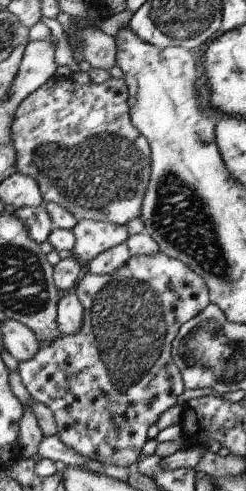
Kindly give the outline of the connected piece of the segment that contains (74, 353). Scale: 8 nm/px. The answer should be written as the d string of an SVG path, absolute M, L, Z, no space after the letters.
M160 251L152 256L132 256L119 271L111 275L98 276L85 271L73 291L77 293L84 307L81 329L72 336L60 335L55 341L40 342L40 350L37 355L33 356L33 359L19 362L19 375L32 399L44 403L53 412L58 427L58 437L71 451L78 451L110 466L129 467L138 460L137 457L139 457L143 445L147 443L147 429L158 421L162 413L177 403L177 397L185 390L183 373L172 358L172 343L177 337L180 327L195 318L211 303L211 292L208 290L205 279L197 275L197 272L194 272L181 260L170 258Z

